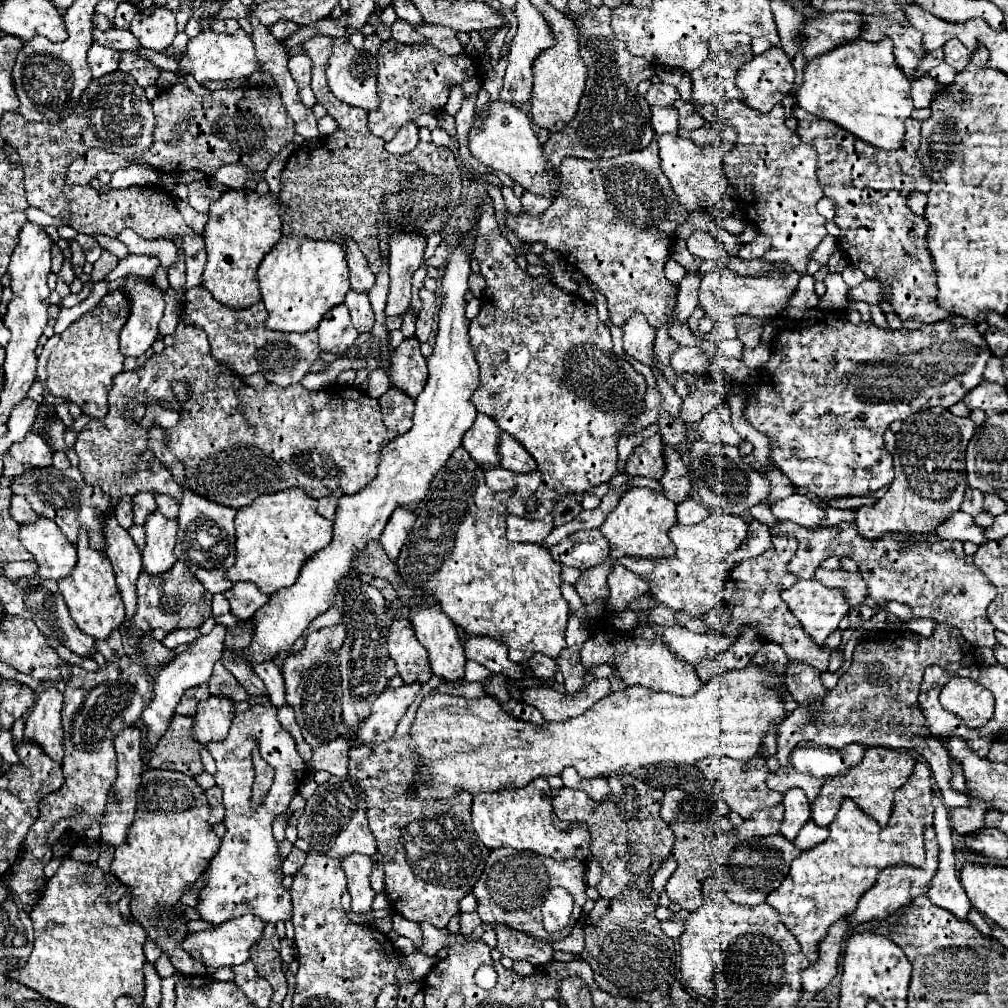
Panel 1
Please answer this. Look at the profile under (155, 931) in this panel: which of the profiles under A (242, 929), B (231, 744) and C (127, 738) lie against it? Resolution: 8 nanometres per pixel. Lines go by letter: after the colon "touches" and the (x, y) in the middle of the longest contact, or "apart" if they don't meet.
A: touches (190, 953)
B: touches (214, 855)
C: touches (135, 812)

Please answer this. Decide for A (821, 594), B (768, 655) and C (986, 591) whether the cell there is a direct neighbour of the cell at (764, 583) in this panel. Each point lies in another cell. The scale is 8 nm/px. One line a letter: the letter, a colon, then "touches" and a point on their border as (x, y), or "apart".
A: touches (797, 617)
B: touches (779, 645)
C: touches (794, 553)

